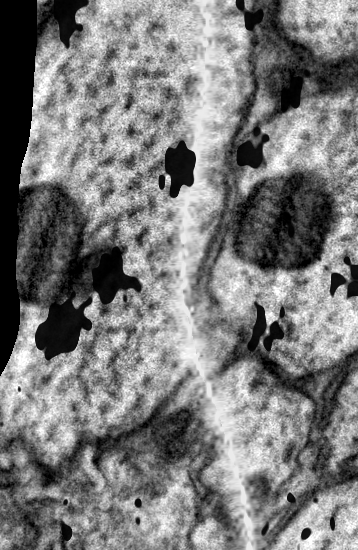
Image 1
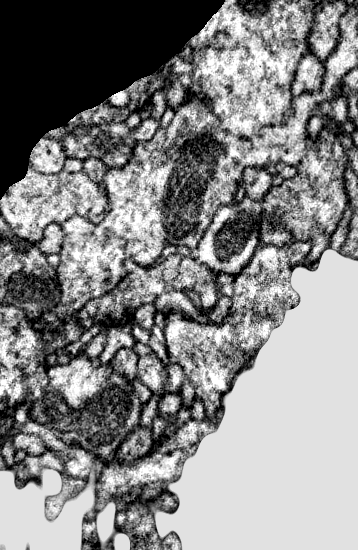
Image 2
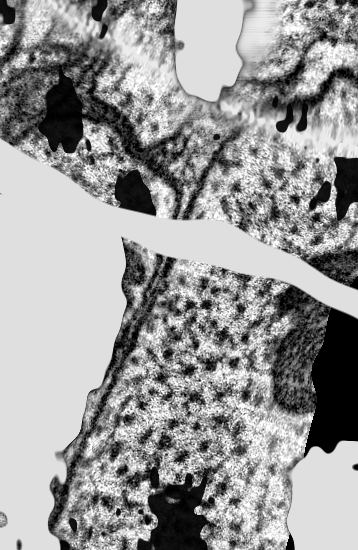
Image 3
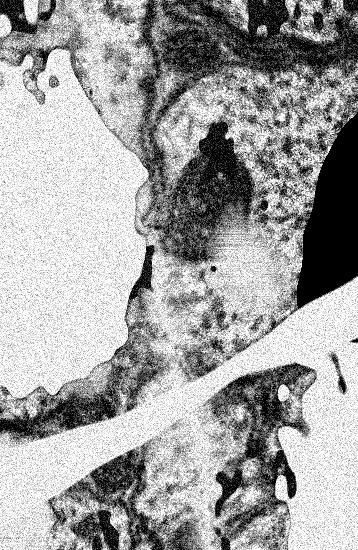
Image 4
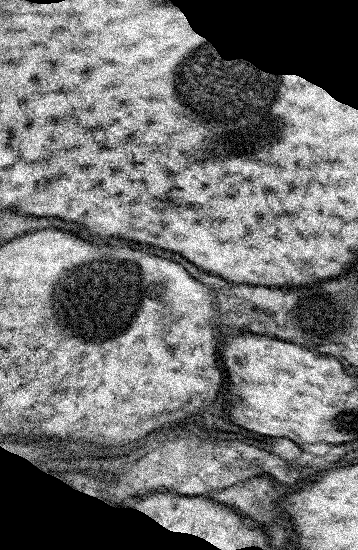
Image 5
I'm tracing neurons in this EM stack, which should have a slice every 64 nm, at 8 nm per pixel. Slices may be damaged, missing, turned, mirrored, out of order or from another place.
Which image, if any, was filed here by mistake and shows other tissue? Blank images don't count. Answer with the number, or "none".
2

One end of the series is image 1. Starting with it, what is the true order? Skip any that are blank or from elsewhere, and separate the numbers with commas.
1, 4, 5, 3

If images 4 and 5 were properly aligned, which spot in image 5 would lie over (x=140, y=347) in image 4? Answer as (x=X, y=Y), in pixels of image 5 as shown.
(x=225, y=309)

